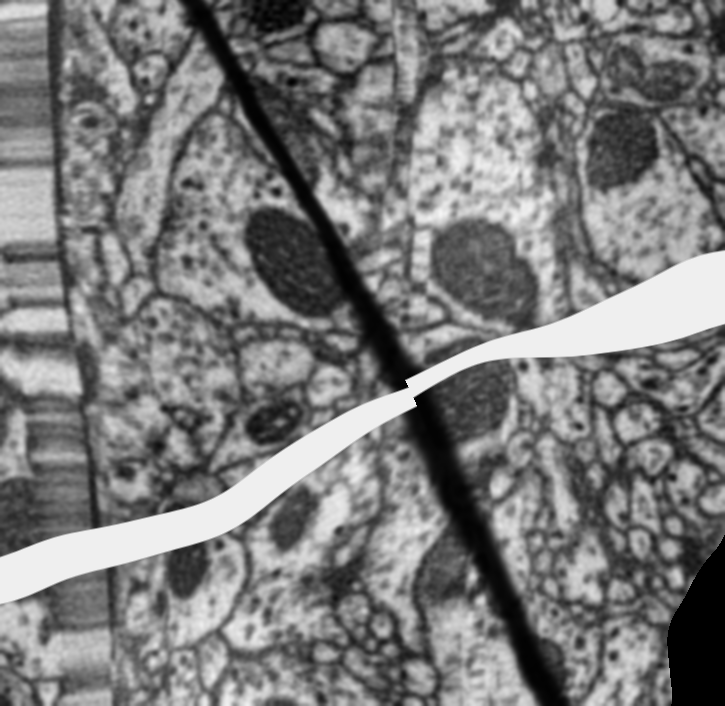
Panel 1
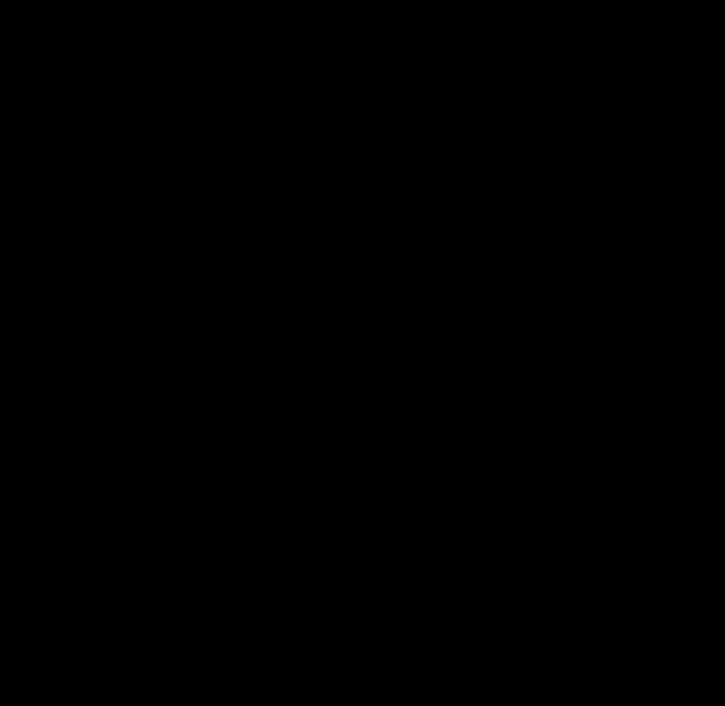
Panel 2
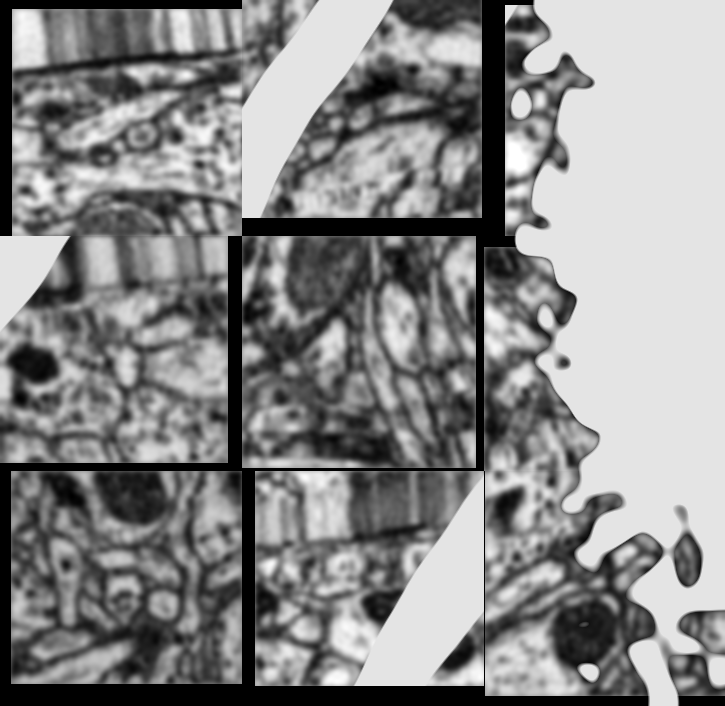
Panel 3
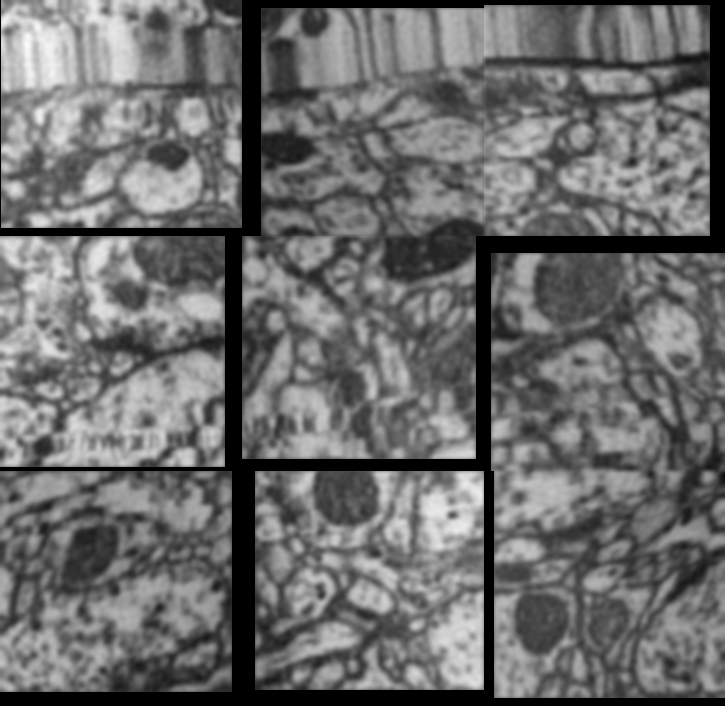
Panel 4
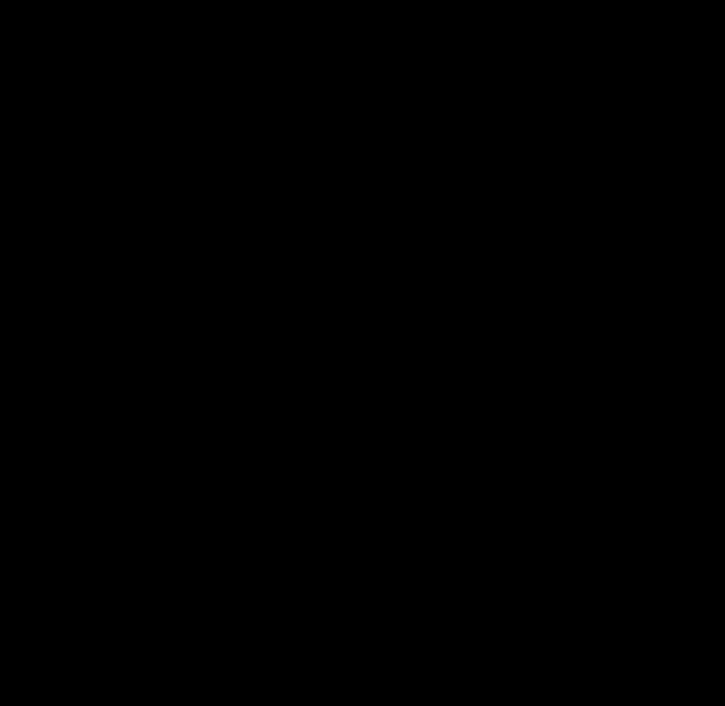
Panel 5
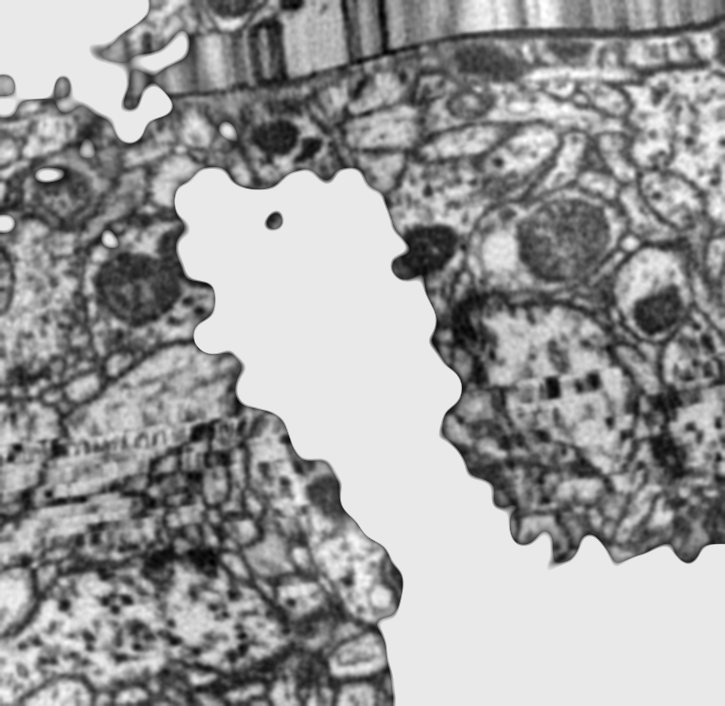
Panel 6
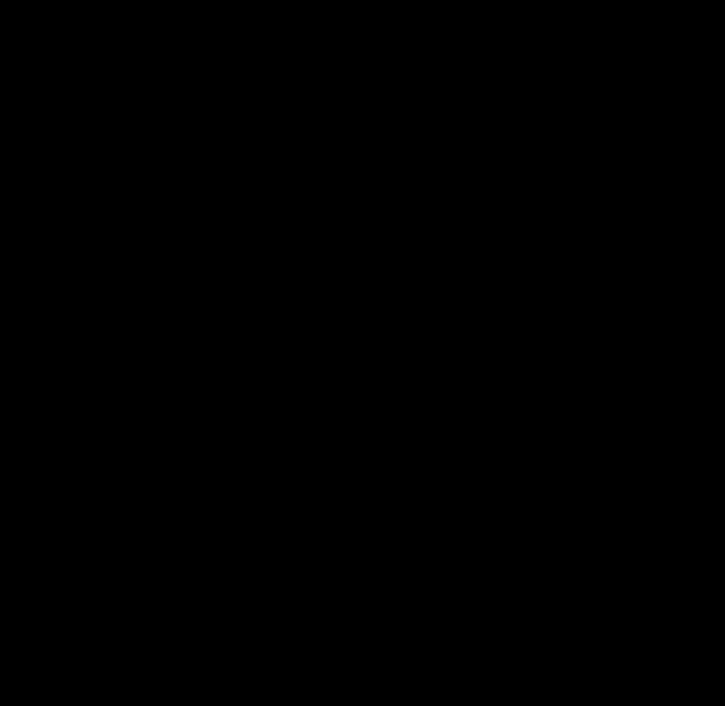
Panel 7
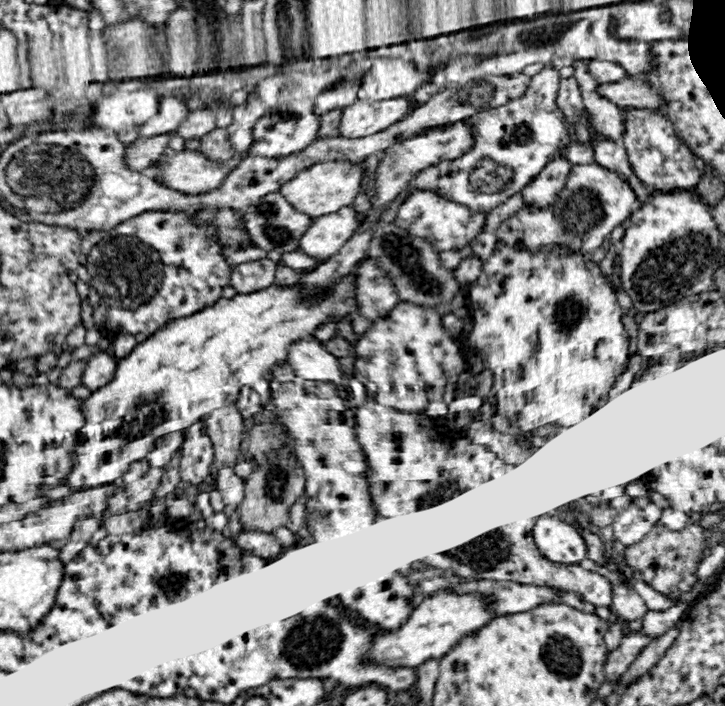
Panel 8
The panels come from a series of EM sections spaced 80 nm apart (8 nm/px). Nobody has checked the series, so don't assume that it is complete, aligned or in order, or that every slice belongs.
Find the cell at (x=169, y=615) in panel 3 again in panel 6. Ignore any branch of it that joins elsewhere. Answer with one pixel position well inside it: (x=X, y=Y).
(x=342, y=524)

